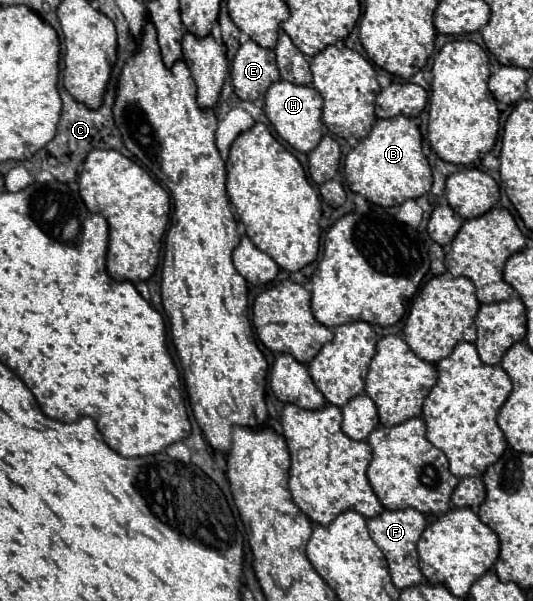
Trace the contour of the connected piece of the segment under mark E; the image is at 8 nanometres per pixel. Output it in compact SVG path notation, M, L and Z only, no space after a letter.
M254 41L240 45L232 61L232 83L242 101L262 99L266 89L278 79L280 73L272 49L264 49Z

